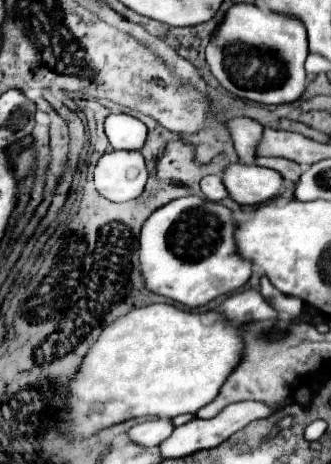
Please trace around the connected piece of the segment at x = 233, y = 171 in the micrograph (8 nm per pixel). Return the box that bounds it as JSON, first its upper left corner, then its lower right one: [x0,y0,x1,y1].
[223,163,283,205]

